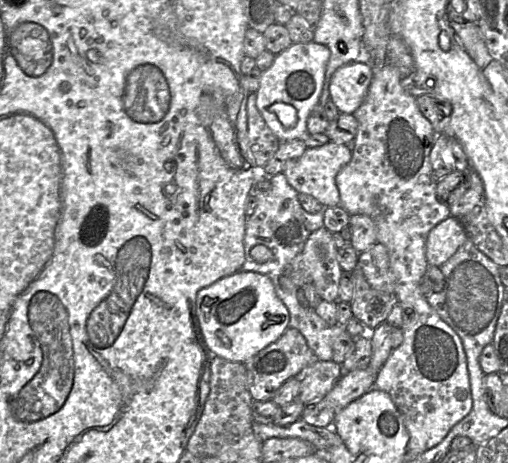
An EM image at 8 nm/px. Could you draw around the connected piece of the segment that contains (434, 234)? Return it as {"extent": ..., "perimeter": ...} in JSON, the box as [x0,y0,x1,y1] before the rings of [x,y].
{"extent":[425,216,467,267],"perimeter":[[[452,216],[437,224],[426,240],[425,255],[428,265],[440,267],[467,238],[461,223]]]}

